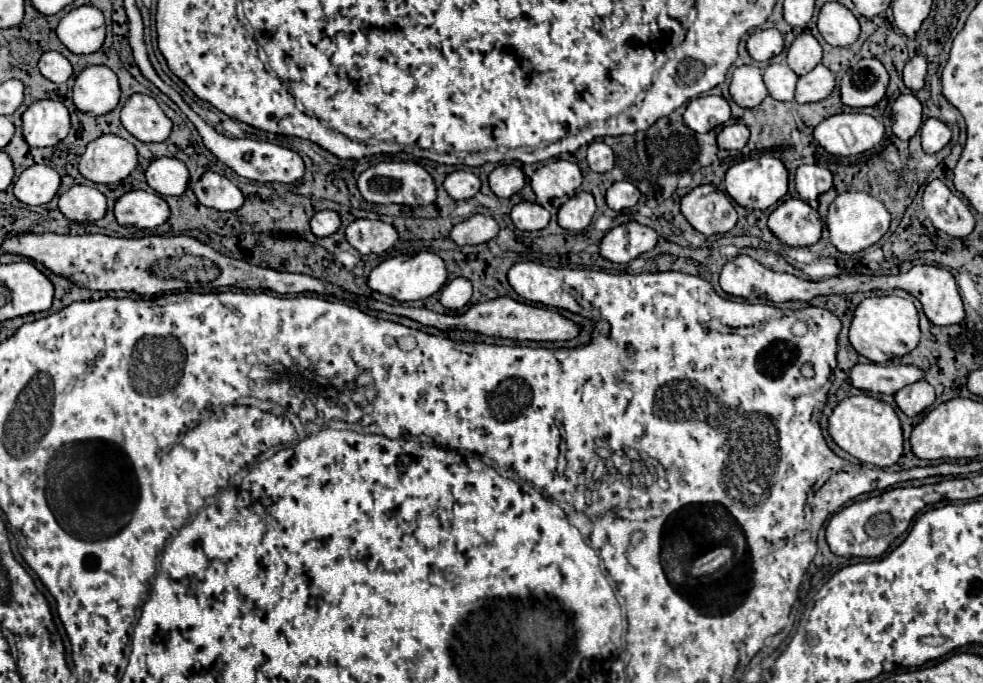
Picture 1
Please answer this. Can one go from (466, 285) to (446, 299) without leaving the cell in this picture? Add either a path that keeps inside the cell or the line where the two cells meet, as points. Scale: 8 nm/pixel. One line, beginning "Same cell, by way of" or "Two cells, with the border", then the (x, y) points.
Same cell, by way of (456, 289)

